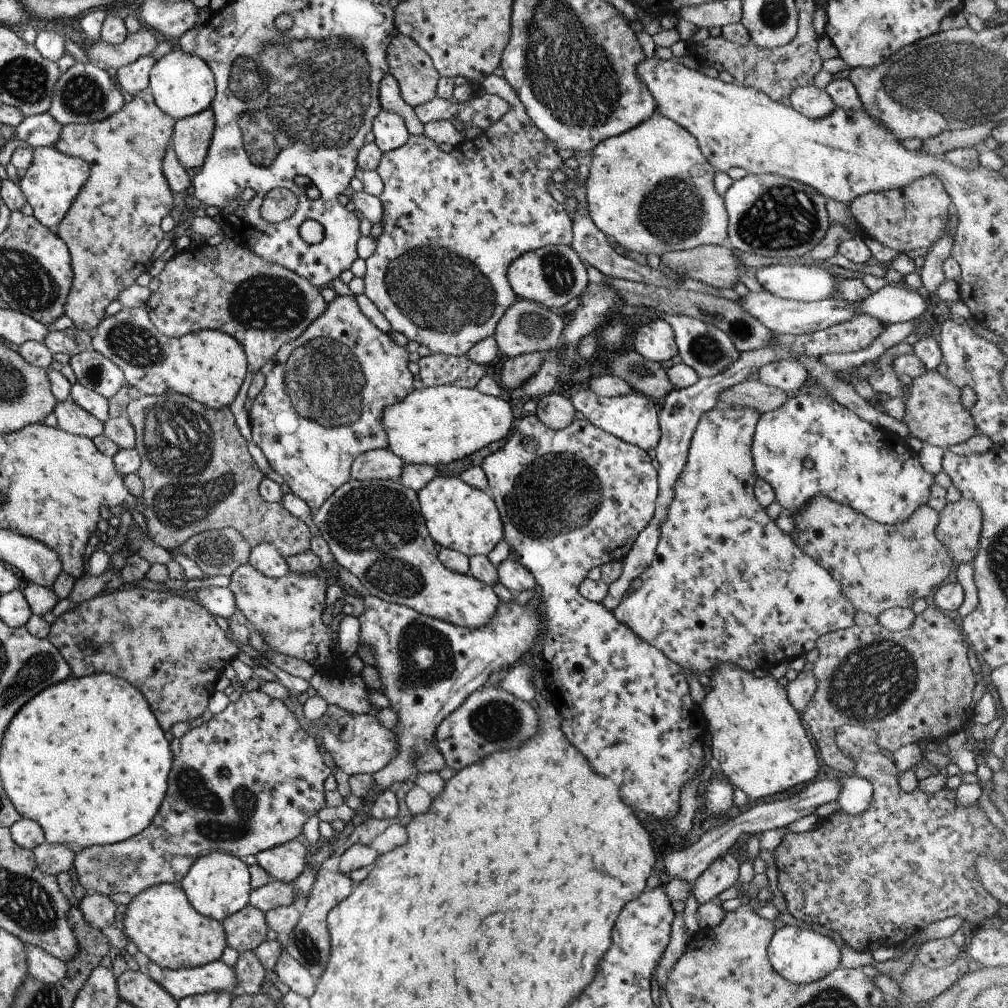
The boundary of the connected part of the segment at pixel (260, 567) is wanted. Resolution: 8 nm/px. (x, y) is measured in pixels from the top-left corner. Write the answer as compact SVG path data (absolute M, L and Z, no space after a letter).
M260 543L251 547L248 564L260 574L270 578L280 578L290 572L286 560L270 543Z

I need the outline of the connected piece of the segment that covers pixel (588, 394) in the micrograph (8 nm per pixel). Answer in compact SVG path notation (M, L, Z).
M575 390L567 396L574 411L580 412L583 417L596 428L615 436L622 442L648 451L655 449L660 438L658 426L658 413L655 410L655 402L640 393L627 393L626 396L601 397L594 391Z

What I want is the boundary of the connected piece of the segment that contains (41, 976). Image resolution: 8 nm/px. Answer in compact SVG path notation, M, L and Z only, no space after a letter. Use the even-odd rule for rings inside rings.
M24 944L28 977L42 984L58 984L66 976L66 964L41 948Z

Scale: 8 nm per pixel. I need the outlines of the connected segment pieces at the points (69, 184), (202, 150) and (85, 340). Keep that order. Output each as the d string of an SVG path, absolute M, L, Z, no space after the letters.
M38 147L32 150L32 162L18 181L18 188L26 203L33 209L34 220L53 230L65 217L69 206L76 198L81 186L88 178L88 165L79 158L60 154L51 147Z
M210 108L178 119L172 127L170 148L183 169L201 167L213 133L214 119Z
M71 327L66 330L47 332L43 344L51 354L63 353L71 358L85 350L92 350L90 338L87 332Z

